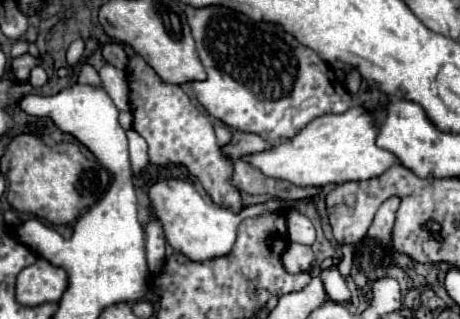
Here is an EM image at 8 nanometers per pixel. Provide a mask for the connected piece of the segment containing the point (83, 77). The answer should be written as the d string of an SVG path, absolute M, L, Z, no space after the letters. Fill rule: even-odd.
M84 65L80 69L80 77L78 77L78 83L94 83L94 87L100 87L100 79L98 79L98 73L92 65Z

